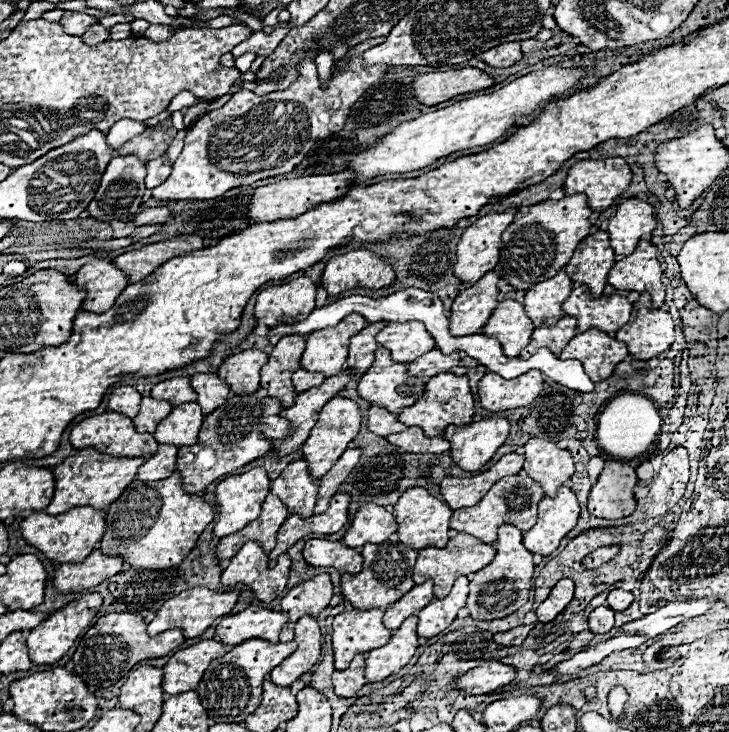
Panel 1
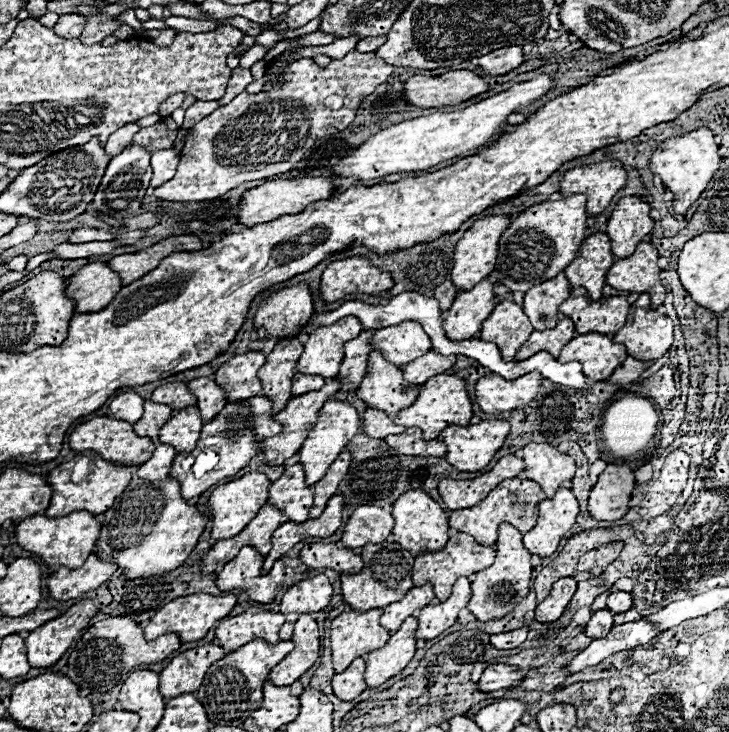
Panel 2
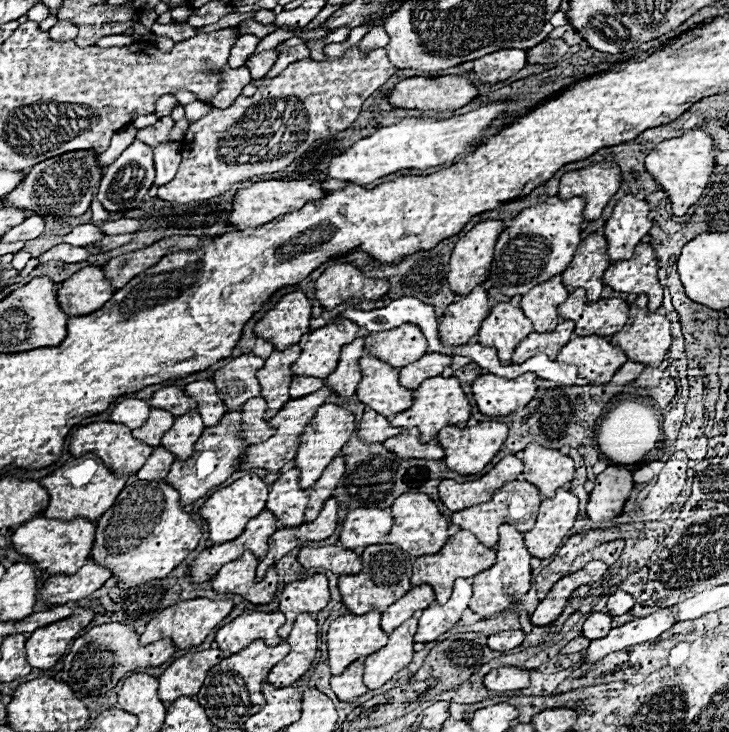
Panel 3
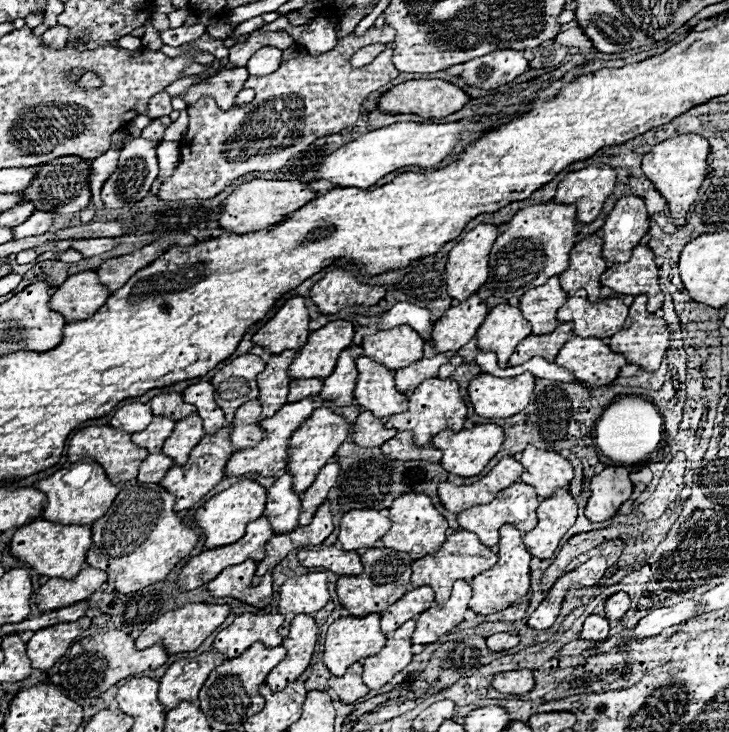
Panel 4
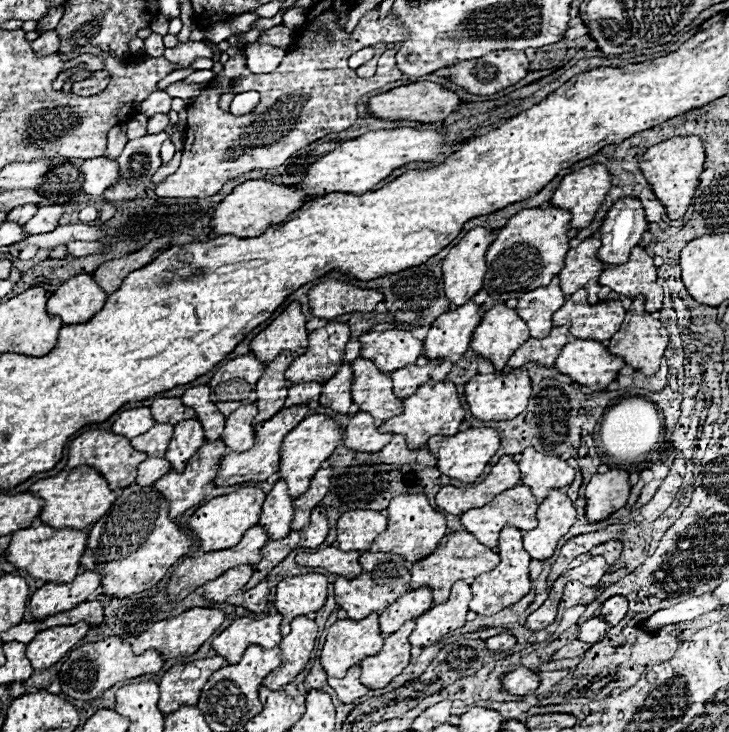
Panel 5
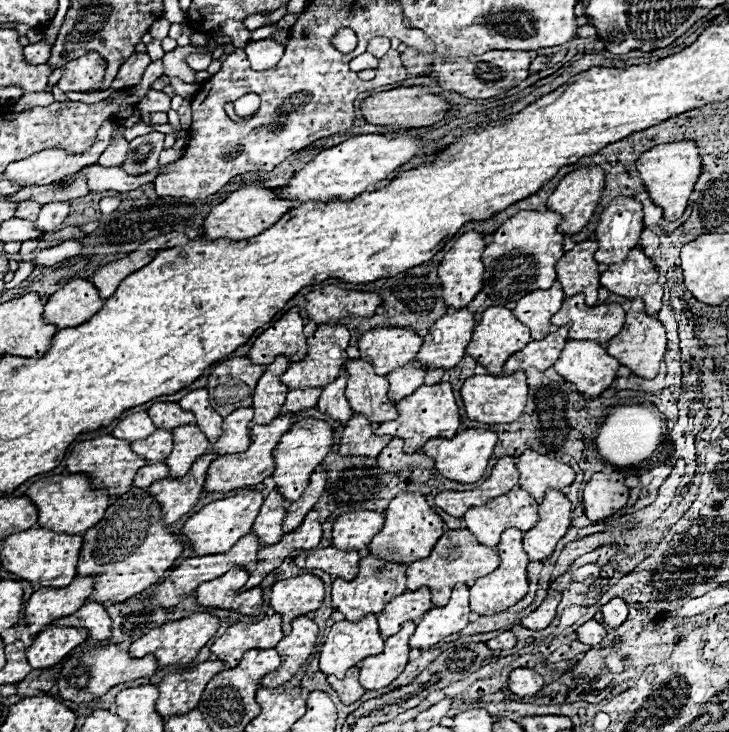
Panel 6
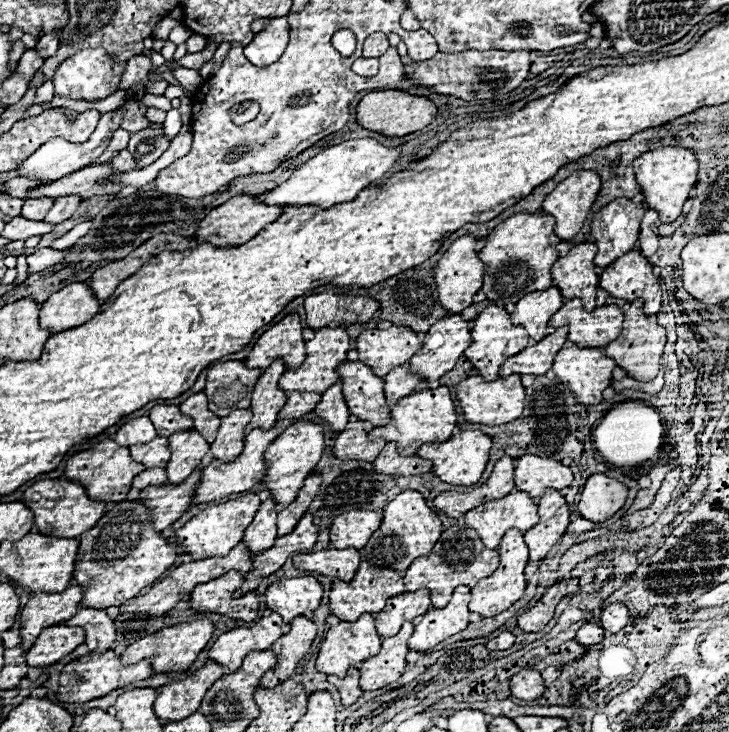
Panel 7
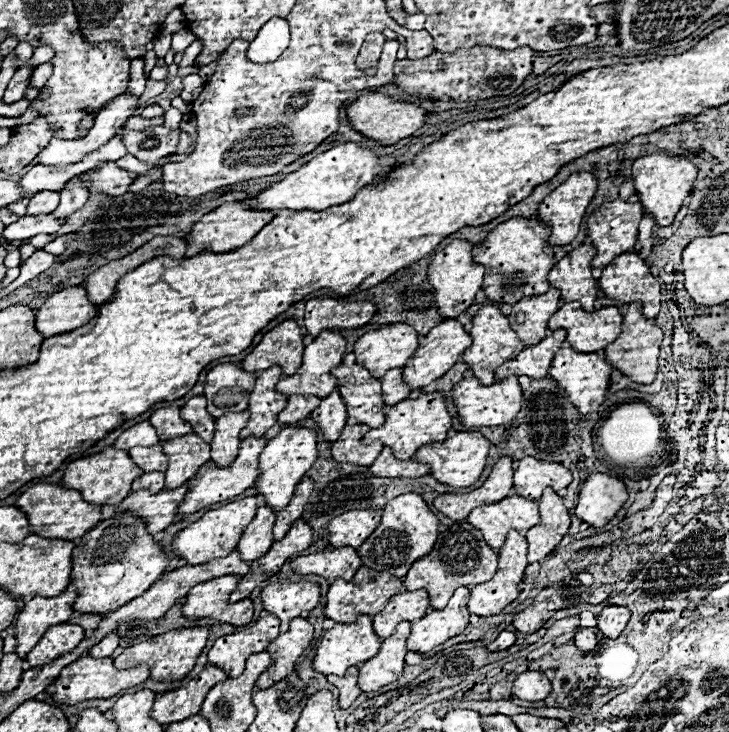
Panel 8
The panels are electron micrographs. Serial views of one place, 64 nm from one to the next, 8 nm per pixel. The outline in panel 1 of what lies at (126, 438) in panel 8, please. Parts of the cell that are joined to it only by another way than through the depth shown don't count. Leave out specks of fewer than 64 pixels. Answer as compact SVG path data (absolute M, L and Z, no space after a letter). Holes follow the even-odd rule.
M116 386L110 392L110 410L120 412L128 418L134 418L138 416L140 400L142 400L142 394L138 394L132 386Z

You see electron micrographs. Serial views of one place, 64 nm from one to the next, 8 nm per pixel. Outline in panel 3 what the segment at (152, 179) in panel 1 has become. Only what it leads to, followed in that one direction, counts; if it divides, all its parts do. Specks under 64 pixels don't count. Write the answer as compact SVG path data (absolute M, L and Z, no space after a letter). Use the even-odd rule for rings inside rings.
M166 142L154 148L154 164L156 164L156 186L168 184L180 164L180 142Z

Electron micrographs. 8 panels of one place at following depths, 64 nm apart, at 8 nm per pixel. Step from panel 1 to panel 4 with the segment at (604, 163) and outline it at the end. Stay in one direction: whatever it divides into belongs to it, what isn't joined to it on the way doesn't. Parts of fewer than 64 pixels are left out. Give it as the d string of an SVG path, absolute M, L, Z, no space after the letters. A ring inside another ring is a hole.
M592 164L564 176L556 188L554 200L558 204L574 204L578 224L590 224L602 210L604 200L612 194L616 184L614 168L606 164Z

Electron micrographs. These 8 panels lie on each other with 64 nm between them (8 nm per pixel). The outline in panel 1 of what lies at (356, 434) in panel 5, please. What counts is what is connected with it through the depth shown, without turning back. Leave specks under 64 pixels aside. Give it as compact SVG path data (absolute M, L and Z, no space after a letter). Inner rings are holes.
M372 406L368 410L368 424L366 426L370 432L374 432L376 436L382 436L382 438L386 438L388 434L398 434L398 432L406 430L404 424L398 424L394 414L390 414L378 406Z

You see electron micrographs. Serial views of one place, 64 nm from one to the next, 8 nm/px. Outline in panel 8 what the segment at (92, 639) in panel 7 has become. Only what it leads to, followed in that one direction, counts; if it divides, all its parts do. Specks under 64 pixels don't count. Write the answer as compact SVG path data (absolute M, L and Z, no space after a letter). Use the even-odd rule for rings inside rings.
M82 614L80 618L74 618L74 620L70 620L72 624L78 624L78 626L82 626L82 628L86 631L86 636L91 636L94 632L94 628L100 624L100 620L102 620L102 616L92 616L92 614ZM112 632L112 634L108 634L100 644L96 644L94 648L90 648L89 655L92 656L92 658L108 658L108 656L112 656L114 650L118 648L118 642L120 642L120 638Z

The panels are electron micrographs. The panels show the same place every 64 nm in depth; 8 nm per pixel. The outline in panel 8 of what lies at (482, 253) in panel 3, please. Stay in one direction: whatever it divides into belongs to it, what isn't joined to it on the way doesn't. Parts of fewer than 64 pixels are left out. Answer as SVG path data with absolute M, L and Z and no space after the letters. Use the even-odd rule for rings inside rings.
M452 240L444 250L436 252L428 266L428 282L434 288L438 314L442 318L458 318L462 312L466 312L474 304L476 292L482 288L484 268L480 264L472 262L472 244L464 240Z

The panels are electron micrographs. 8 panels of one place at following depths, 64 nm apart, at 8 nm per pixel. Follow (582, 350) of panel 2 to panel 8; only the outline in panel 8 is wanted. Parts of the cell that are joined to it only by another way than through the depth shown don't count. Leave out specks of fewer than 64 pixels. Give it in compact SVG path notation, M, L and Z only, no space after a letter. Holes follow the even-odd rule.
M560 348L560 352L552 360L548 374L550 374L550 378L554 378L558 382L558 386L564 390L568 402L572 402L580 414L592 414L604 402L608 382L610 382L610 372L612 372L610 362L598 358L596 352L580 354L580 352L574 352L572 348Z

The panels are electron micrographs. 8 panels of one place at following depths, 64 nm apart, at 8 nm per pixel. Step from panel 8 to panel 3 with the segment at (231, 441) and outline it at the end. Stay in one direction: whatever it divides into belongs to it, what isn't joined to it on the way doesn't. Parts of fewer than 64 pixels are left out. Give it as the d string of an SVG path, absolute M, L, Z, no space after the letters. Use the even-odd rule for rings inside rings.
M252 398L242 406L242 440L246 444L258 444L264 442L272 436L274 428L268 426L268 422L264 420L264 410L266 404L262 398Z

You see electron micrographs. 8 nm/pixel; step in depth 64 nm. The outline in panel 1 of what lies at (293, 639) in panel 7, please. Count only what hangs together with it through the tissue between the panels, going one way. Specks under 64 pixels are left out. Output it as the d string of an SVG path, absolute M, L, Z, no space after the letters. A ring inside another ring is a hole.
M302 616L296 622L294 642L298 644L296 652L292 652L282 664L278 664L278 668L270 672L270 680L278 686L290 686L318 662L322 648L322 632L316 618Z

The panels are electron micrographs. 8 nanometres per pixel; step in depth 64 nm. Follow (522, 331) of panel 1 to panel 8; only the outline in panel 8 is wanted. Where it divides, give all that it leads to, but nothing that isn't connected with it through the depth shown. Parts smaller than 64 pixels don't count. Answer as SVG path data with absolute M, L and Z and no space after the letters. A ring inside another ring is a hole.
M482 306L476 312L476 316L472 318L470 336L472 336L472 346L462 354L462 360L468 364L472 374L486 386L494 384L494 370L498 368L498 364L504 364L506 360L512 360L524 348L522 342L516 338L514 330L510 328L508 318L496 306Z

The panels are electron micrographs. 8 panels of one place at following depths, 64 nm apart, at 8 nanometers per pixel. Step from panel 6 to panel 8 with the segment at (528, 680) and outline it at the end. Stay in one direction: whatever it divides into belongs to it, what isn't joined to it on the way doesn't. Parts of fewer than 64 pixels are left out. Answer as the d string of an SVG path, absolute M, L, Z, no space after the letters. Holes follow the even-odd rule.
M522 672L522 674L518 674L518 678L512 686L512 692L520 700L540 702L540 700L548 698L548 694L552 692L552 684L542 672Z

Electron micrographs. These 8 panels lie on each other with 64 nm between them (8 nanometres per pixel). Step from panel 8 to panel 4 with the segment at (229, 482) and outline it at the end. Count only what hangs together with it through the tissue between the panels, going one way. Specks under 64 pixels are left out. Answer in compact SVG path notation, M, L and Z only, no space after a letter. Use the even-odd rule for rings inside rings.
M300 400L298 404L286 404L284 408L278 410L278 414L274 414L272 418L266 418L260 422L262 430L266 432L266 438L262 442L258 442L254 448L248 450L238 450L232 454L232 458L226 464L226 474L224 478L234 478L234 476L244 476L244 474L258 474L258 476L274 476L278 470L284 470L286 462L288 462L288 440L294 434L294 430L300 428L300 424L314 412L316 408L316 400Z

